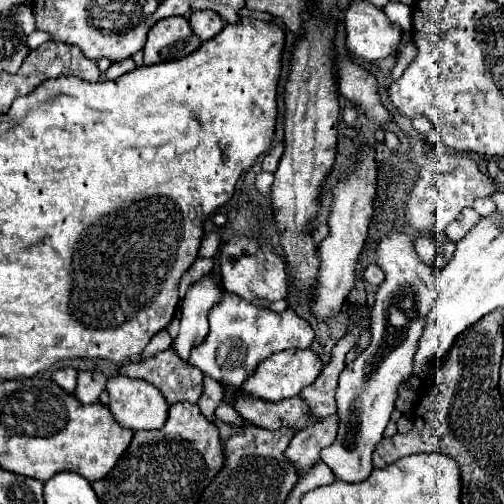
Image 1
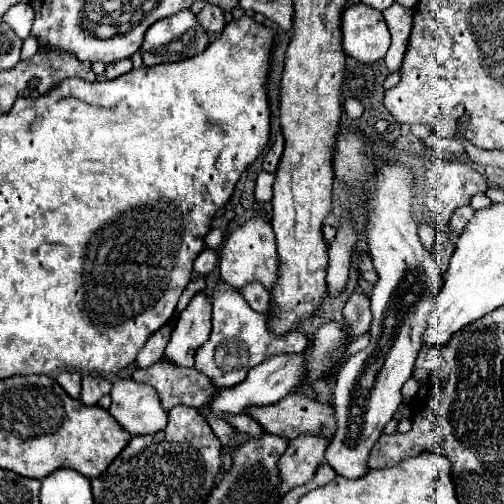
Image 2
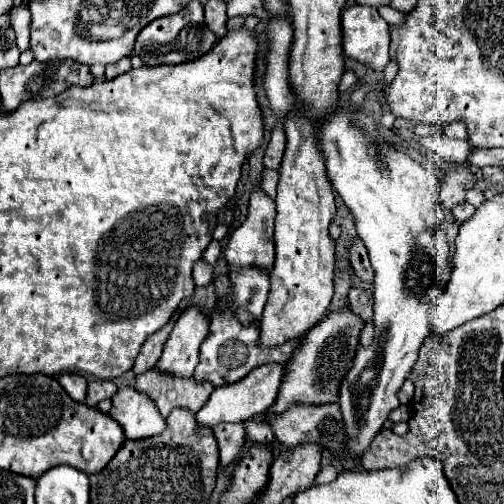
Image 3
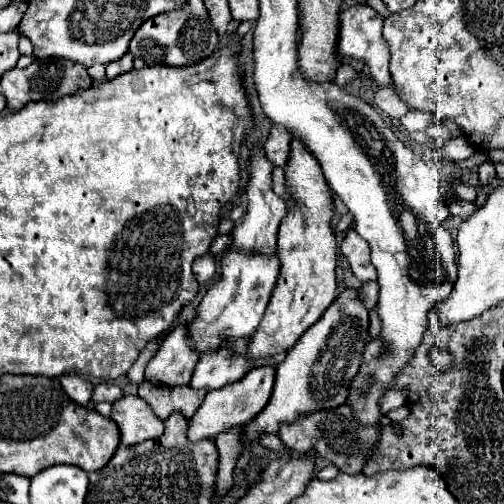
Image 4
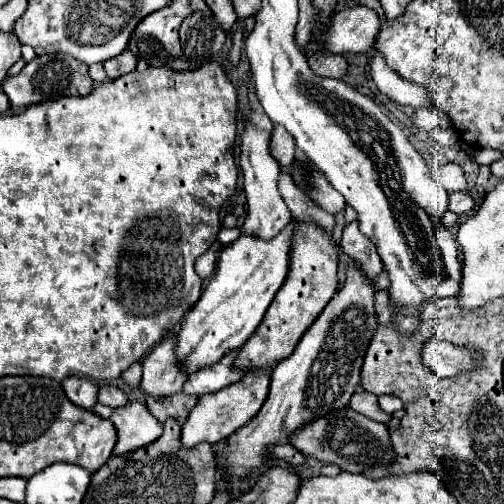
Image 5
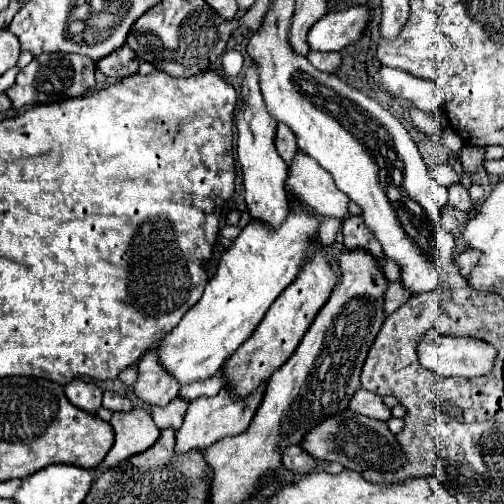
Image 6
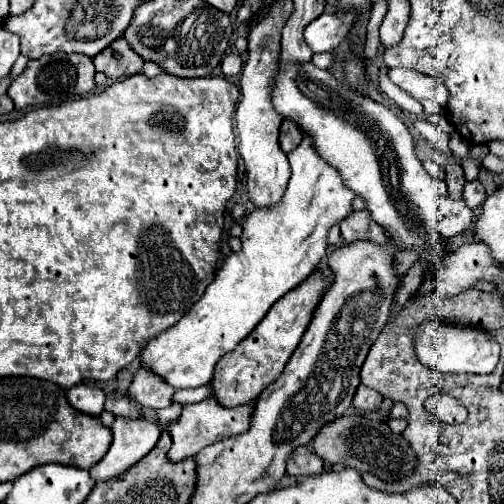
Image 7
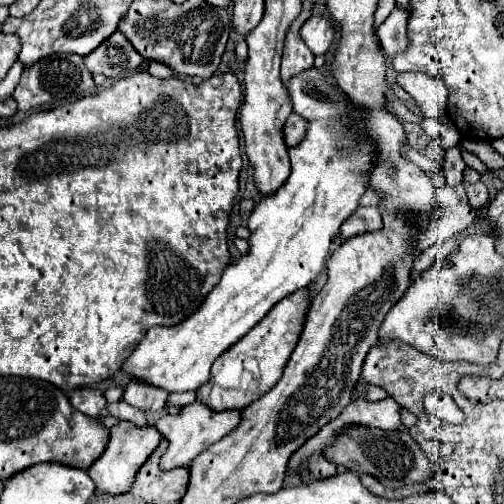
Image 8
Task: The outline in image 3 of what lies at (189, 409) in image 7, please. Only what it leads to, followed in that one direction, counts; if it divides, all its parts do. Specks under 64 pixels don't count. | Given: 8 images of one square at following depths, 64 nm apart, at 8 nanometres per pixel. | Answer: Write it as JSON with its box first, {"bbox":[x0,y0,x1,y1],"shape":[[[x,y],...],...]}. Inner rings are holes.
{"bbox":[196,364,284,428],"shape":[[[264,364],[254,368],[244,380],[238,380],[236,384],[214,388],[208,402],[200,408],[200,412],[196,412],[198,426],[214,428],[220,422],[244,422],[244,420],[252,420],[256,414],[266,412],[270,404],[276,400],[276,392],[282,382],[282,376],[284,376],[282,364]]]}

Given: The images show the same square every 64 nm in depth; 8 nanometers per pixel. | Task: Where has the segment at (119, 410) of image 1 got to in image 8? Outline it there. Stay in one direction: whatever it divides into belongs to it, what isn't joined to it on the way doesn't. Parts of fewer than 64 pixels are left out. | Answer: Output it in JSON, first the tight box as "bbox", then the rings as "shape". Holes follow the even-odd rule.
{"bbox":[88,422,162,496],"shape":[[[120,422],[118,426],[110,428],[110,440],[108,440],[106,450],[88,468],[88,474],[90,474],[90,478],[96,484],[96,492],[108,494],[108,496],[120,496],[120,494],[128,492],[128,488],[132,488],[132,484],[136,480],[136,472],[150,458],[150,454],[158,448],[160,440],[162,440],[162,436],[160,436],[160,432],[154,426],[136,428],[134,424]]]}

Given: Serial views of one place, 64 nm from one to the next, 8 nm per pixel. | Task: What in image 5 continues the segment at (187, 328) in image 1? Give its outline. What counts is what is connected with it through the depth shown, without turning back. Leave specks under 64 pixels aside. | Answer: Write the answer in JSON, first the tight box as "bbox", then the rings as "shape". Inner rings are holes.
{"bbox":[140,336,186,400],"shape":[[[174,336],[154,346],[142,360],[142,380],[140,392],[164,400],[182,390],[186,374],[176,366],[174,358]]]}

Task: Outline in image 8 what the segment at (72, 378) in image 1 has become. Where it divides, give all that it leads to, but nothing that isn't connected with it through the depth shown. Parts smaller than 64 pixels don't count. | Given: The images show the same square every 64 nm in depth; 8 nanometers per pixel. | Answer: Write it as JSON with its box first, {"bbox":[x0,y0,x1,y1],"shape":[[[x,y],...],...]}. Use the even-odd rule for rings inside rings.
{"bbox":[70,388,106,418],"shape":[[[78,388],[70,394],[70,402],[76,410],[84,412],[90,418],[100,418],[100,410],[106,406],[106,398],[100,390]]]}

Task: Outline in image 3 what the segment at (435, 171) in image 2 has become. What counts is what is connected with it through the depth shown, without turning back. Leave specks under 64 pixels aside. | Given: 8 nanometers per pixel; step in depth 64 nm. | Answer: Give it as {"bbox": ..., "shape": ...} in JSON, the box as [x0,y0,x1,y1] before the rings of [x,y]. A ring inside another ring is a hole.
{"bbox":[440,168,476,210],"shape":[[[456,168],[450,170],[446,180],[440,184],[440,204],[446,210],[450,210],[452,206],[464,202],[464,192],[468,188],[476,188],[476,180],[472,176],[472,172],[468,172],[466,168]]]}

